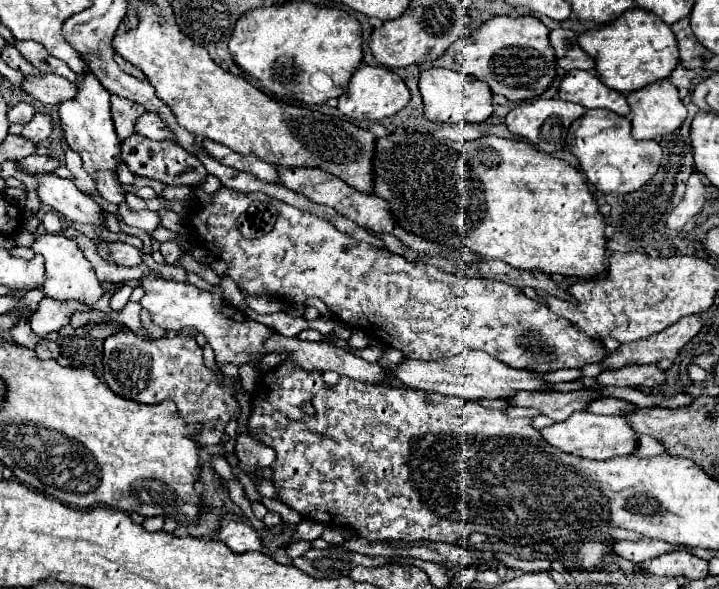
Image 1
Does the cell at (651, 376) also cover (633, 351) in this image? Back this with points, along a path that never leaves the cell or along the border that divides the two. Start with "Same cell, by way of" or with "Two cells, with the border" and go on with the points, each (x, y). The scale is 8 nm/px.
Two cells, with the border (605, 369), (618, 369), (632, 364), (655, 364)

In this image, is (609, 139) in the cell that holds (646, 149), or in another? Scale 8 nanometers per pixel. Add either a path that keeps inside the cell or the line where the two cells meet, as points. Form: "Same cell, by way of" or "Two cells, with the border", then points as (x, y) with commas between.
Same cell, by way of (627, 146)

